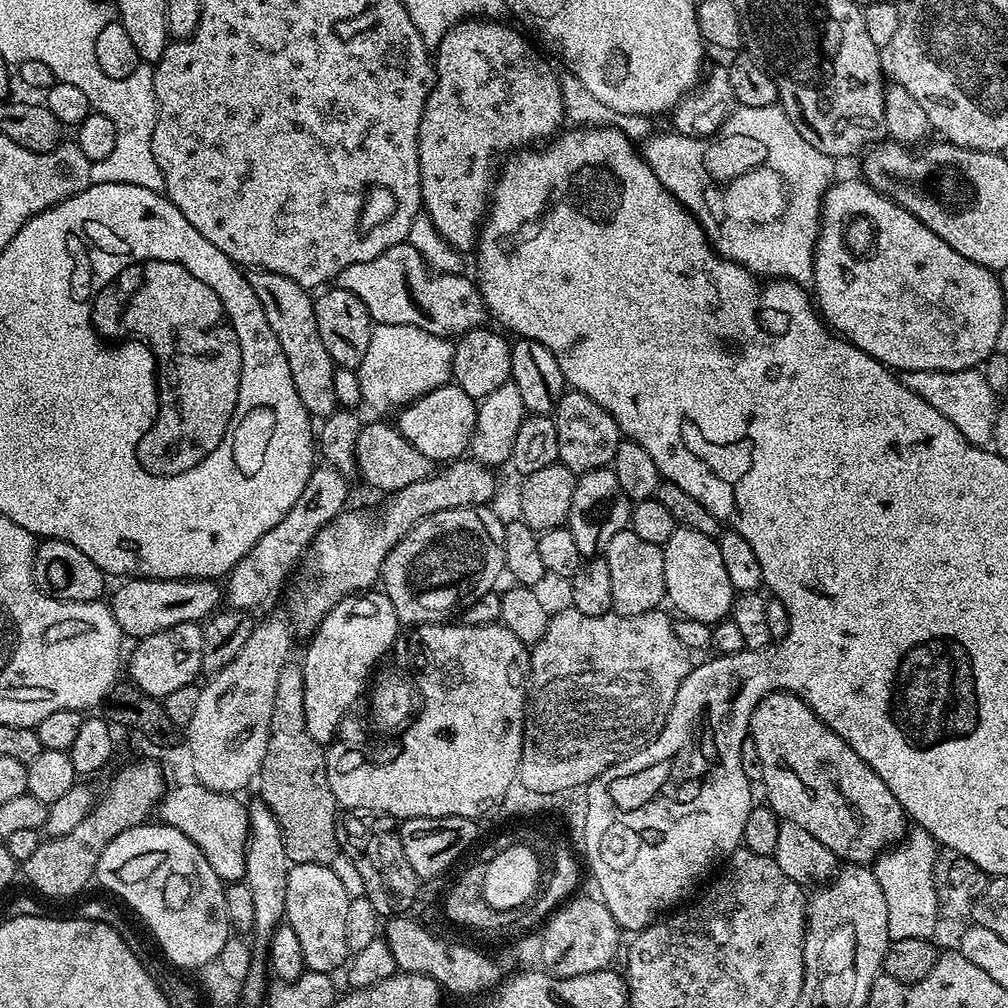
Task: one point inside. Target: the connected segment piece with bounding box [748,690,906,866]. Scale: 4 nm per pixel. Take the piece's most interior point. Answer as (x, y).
(813, 779)

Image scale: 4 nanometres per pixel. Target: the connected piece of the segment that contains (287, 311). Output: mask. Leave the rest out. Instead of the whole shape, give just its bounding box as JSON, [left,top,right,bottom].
[247,268,337,418]

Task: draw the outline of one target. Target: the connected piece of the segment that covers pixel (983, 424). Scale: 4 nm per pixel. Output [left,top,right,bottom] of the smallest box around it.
[903,368,995,445]

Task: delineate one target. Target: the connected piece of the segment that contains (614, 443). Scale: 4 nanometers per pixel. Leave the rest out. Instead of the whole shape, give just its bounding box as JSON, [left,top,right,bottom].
[554,390,622,474]

